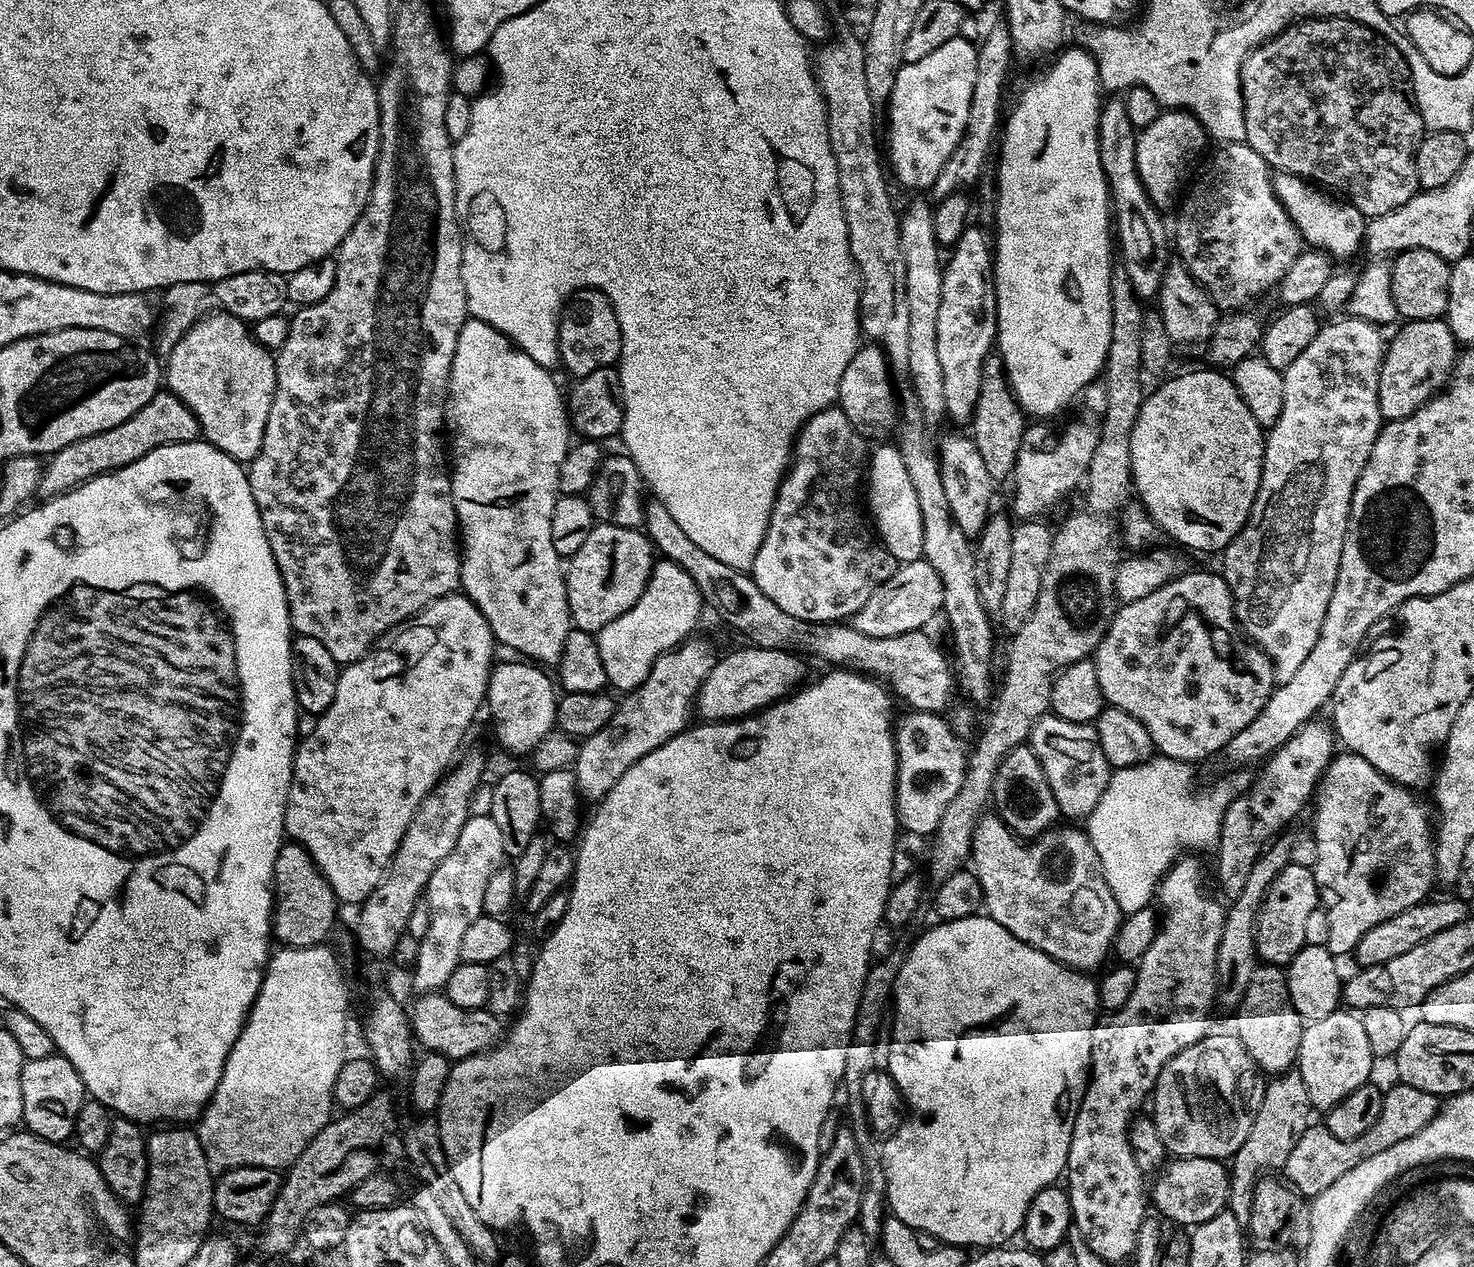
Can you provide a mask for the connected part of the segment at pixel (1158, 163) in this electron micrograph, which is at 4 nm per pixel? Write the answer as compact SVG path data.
M1187 110L1161 111L1160 116L1154 118L1154 122L1150 122L1150 126L1146 126L1137 135L1138 174L1142 178L1142 186L1157 208L1167 210L1172 203L1172 207L1177 203L1186 181L1193 175L1192 167L1204 148L1204 140L1206 141L1204 128L1198 122L1198 118Z

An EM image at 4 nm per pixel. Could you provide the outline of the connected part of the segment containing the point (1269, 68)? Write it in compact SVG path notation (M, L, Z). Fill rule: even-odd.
M1317 16L1310 20L1298 20L1288 25L1278 35L1257 44L1248 53L1240 67L1240 89L1246 122L1244 140L1268 163L1269 169L1289 172L1339 194L1347 203L1353 204L1365 218L1390 214L1390 210L1398 210L1402 202L1410 202L1410 198L1416 195L1418 191L1416 151L1420 141L1426 135L1426 129L1422 114L1416 109L1416 96L1412 92L1412 71L1406 58L1402 58L1402 54L1386 37L1379 36L1374 30L1362 26L1362 22L1354 22L1337 16Z

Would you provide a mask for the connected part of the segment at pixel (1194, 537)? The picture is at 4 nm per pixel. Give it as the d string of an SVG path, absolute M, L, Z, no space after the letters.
M1212 370L1216 372L1188 372L1185 376L1179 376L1179 374L1173 375L1171 378L1165 379L1163 381L1164 384L1161 388L1156 388L1147 393L1144 398L1144 404L1138 410L1138 418L1134 422L1134 430L1130 434L1130 466L1132 467L1132 483L1134 485L1134 492L1138 495L1139 503L1143 504L1145 510L1147 510L1149 516L1151 516L1152 521L1156 523L1157 529L1161 533L1164 532L1168 536L1173 536L1174 539L1177 540L1175 543L1177 545L1183 546L1185 549L1193 548L1196 552L1216 552L1219 553L1221 550L1228 547L1228 544L1232 541L1232 539L1242 530L1242 526L1248 521L1248 515L1250 514L1250 510L1254 506L1254 498L1258 494L1258 486L1260 485L1260 475L1262 474L1262 466L1264 465L1264 441L1266 439L1265 433L1262 431L1261 426L1258 422L1254 422L1254 414L1250 414L1250 410L1246 410L1246 402L1242 402L1242 398L1238 394L1238 390L1232 384L1231 375L1222 373L1220 370Z

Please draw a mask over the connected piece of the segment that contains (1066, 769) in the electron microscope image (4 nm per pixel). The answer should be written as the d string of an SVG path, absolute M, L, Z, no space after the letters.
M1045 714L1034 722L1030 746L1046 774L1046 782L1050 782L1061 817L1069 816L1072 822L1087 821L1094 806L1098 806L1098 798L1102 798L1110 775L1095 727L1066 722L1066 718L1058 718L1055 714Z

